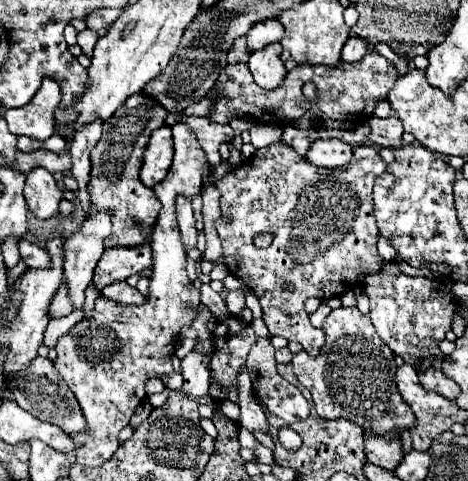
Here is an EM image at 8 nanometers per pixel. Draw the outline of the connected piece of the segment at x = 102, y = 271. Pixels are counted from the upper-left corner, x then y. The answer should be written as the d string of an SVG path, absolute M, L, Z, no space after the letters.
M149 242L133 248L125 248L125 246L109 248L109 252L101 256L101 262L95 268L93 284L97 286L97 290L101 290L105 284L127 280L129 276L151 266L153 266L153 258L151 258Z

